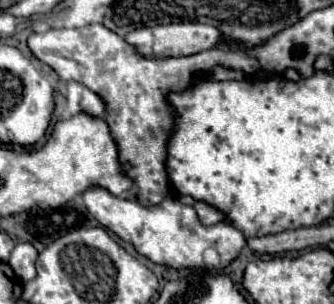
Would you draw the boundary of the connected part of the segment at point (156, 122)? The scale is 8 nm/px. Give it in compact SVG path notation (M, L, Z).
M104 25L34 33L28 37L28 47L40 61L54 67L62 79L84 83L106 103L104 119L118 147L120 167L126 177L134 181L136 199L142 205L158 205L170 195L164 161L172 127L172 109L164 99L166 93L184 89L194 73L212 69L214 65L240 69L248 75L260 69L254 55L232 49L210 49L178 59L146 59L146 55L138 55L138 49L130 47L124 37L114 35L114 31Z

